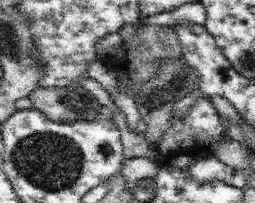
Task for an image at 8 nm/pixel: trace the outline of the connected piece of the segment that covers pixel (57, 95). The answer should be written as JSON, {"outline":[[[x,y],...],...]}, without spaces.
{"outline":[[[77,84],[57,88],[41,88],[29,94],[32,106],[53,122],[94,121],[99,117],[97,98]]]}

